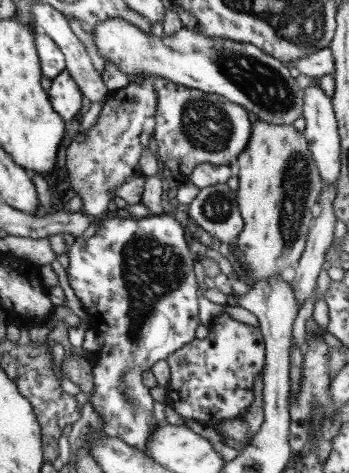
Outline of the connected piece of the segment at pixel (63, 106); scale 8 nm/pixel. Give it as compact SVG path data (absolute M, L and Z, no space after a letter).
M68 69L52 80L49 95L50 100L53 101L54 110L66 122L79 117L87 106L82 89Z

